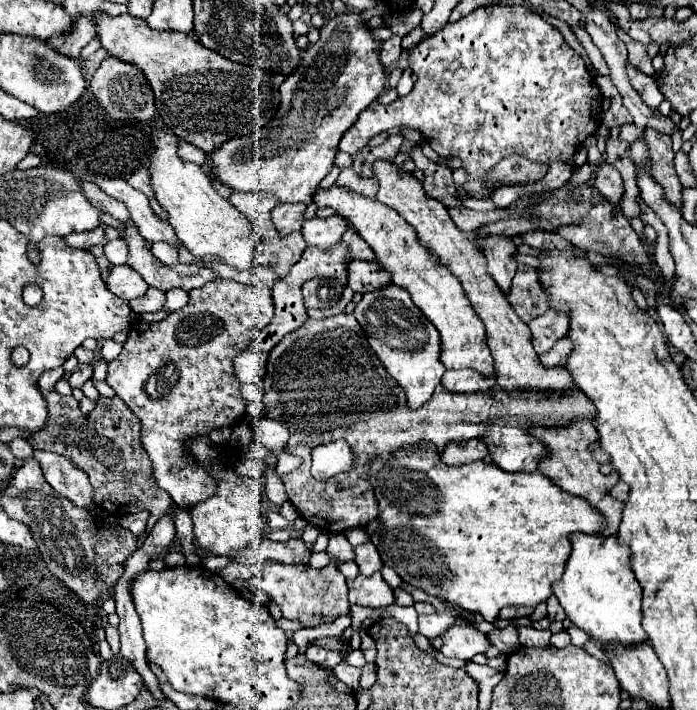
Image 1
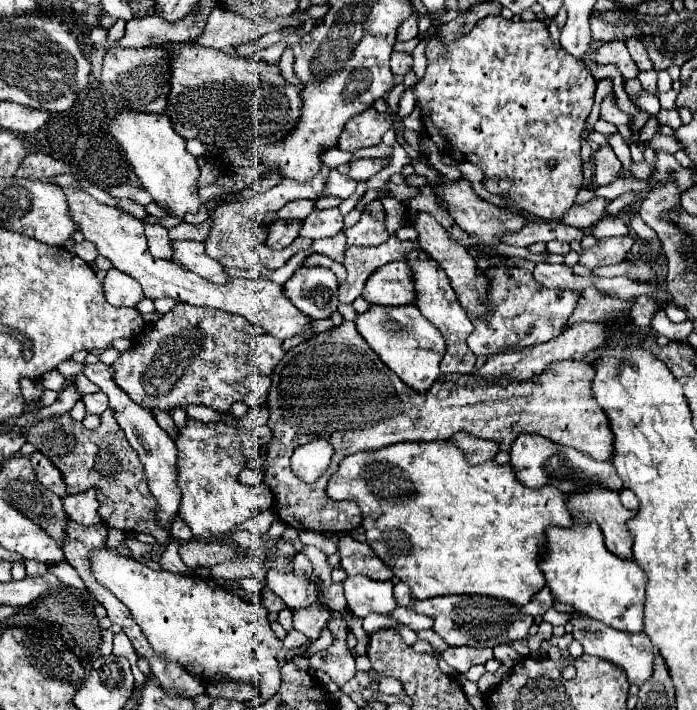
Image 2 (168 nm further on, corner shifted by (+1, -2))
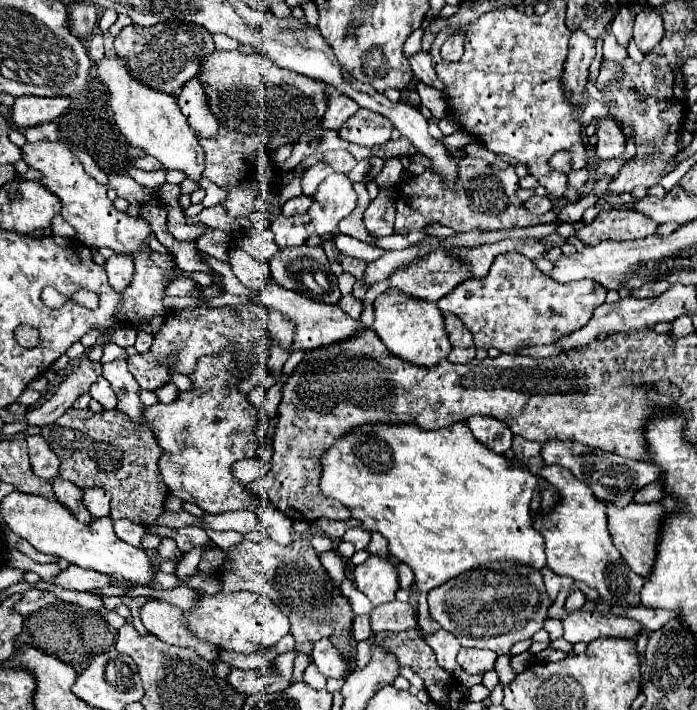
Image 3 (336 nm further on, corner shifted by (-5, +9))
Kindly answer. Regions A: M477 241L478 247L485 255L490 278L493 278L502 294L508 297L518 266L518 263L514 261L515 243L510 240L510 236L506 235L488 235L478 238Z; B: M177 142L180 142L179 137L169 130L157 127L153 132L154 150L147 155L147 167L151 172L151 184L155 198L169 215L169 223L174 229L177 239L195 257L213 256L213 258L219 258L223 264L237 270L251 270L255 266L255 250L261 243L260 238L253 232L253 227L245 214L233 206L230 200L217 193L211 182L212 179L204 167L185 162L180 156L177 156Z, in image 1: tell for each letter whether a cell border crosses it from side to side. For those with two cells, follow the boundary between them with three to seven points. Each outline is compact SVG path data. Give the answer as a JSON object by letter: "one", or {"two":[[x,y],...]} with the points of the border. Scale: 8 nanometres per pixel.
{"A":"one","B":"one"}

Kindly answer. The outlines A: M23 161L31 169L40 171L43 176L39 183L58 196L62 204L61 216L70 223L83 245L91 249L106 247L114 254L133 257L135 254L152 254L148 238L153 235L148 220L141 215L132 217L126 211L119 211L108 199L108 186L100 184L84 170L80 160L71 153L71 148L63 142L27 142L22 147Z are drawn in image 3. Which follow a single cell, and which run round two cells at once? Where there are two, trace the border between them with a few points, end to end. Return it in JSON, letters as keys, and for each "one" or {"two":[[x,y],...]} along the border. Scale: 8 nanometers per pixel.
{"A":"one"}

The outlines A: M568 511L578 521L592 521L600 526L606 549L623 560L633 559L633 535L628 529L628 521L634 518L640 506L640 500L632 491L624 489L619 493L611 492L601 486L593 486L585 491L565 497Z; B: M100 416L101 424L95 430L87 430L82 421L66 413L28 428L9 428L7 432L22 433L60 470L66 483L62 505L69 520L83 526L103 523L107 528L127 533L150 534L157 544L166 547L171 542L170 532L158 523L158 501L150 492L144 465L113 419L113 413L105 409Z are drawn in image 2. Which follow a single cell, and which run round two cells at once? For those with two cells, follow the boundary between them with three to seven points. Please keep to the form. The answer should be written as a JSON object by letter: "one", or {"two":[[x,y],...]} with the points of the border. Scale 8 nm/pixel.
{"A":{"two":[[619,493],[620,502],[628,509],[636,512]]},"B":{"two":[[66,495],[90,488],[94,492],[98,503],[98,514],[101,522]]}}

